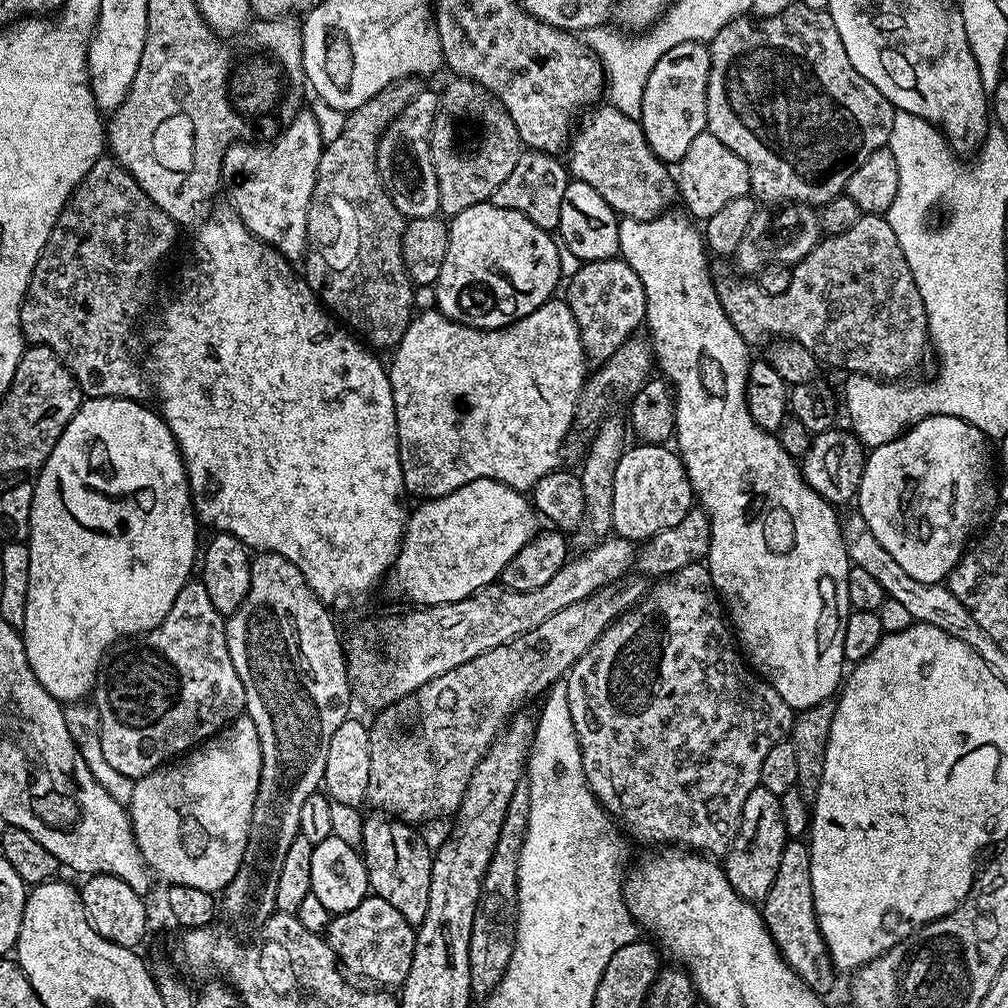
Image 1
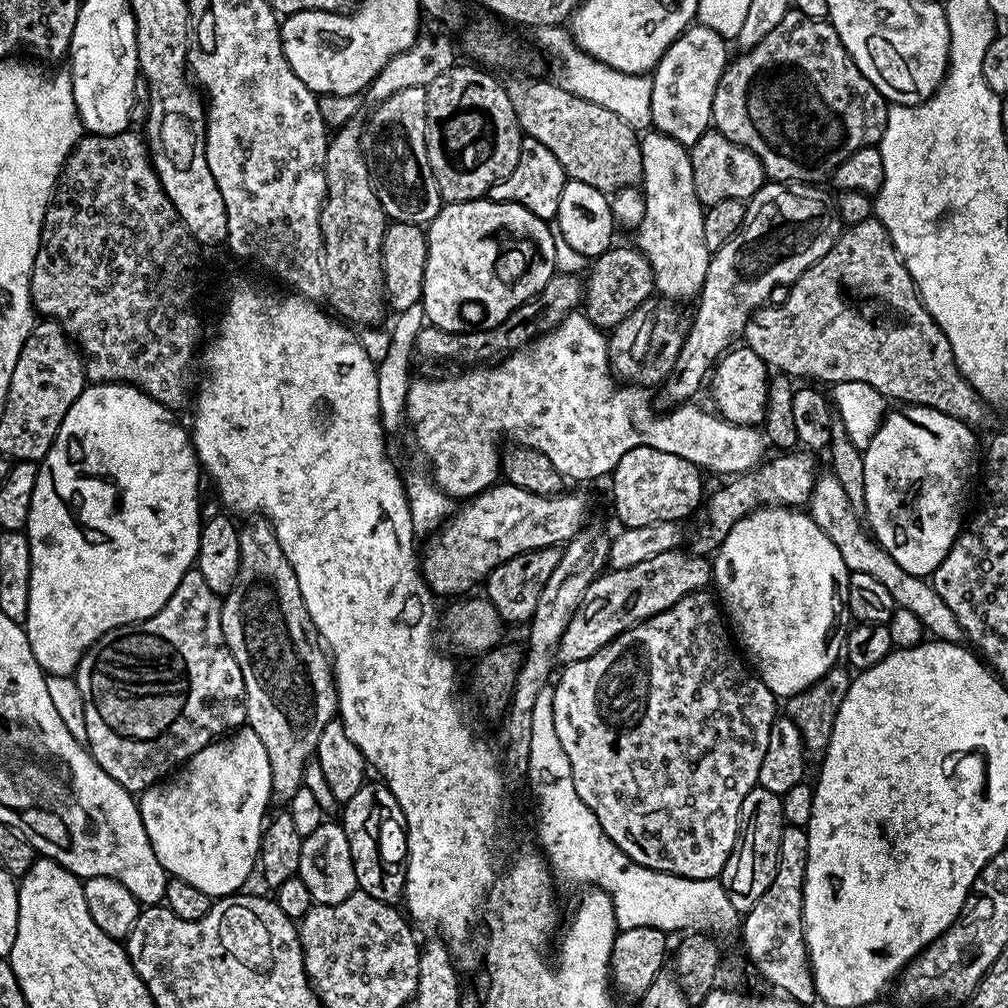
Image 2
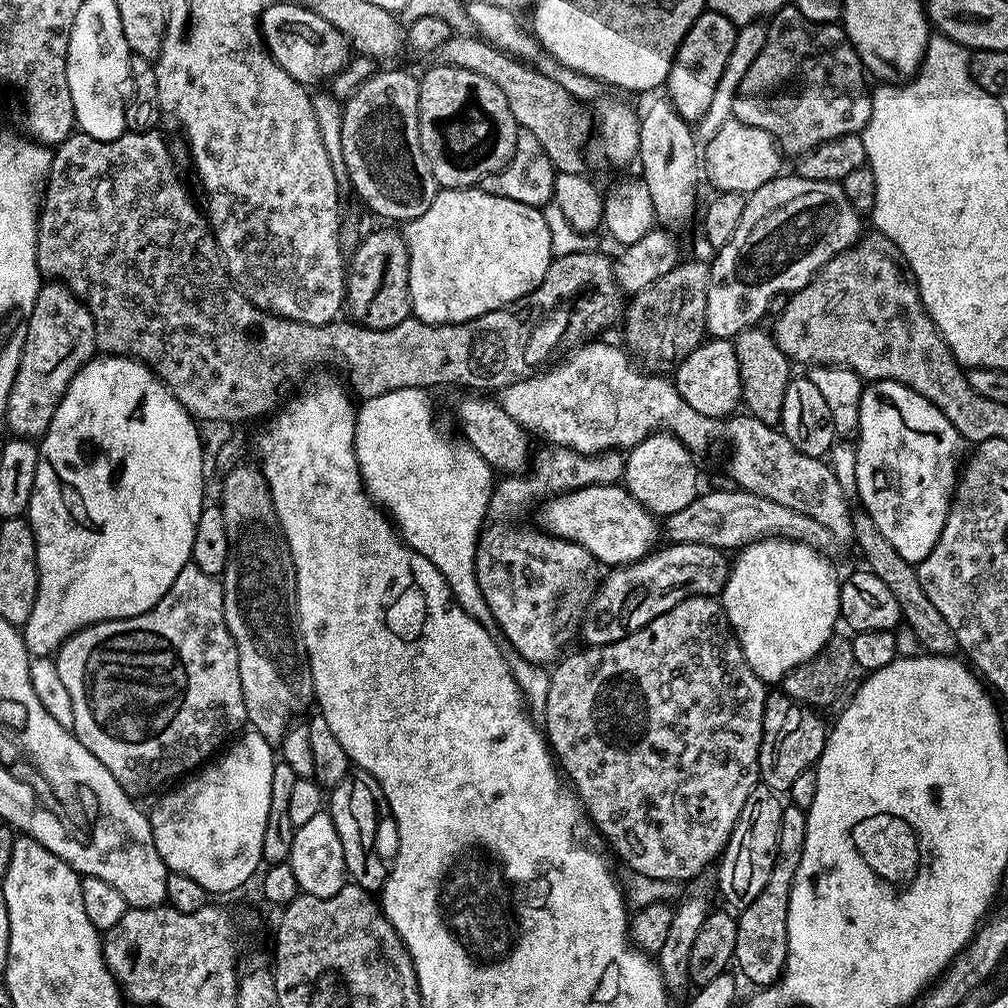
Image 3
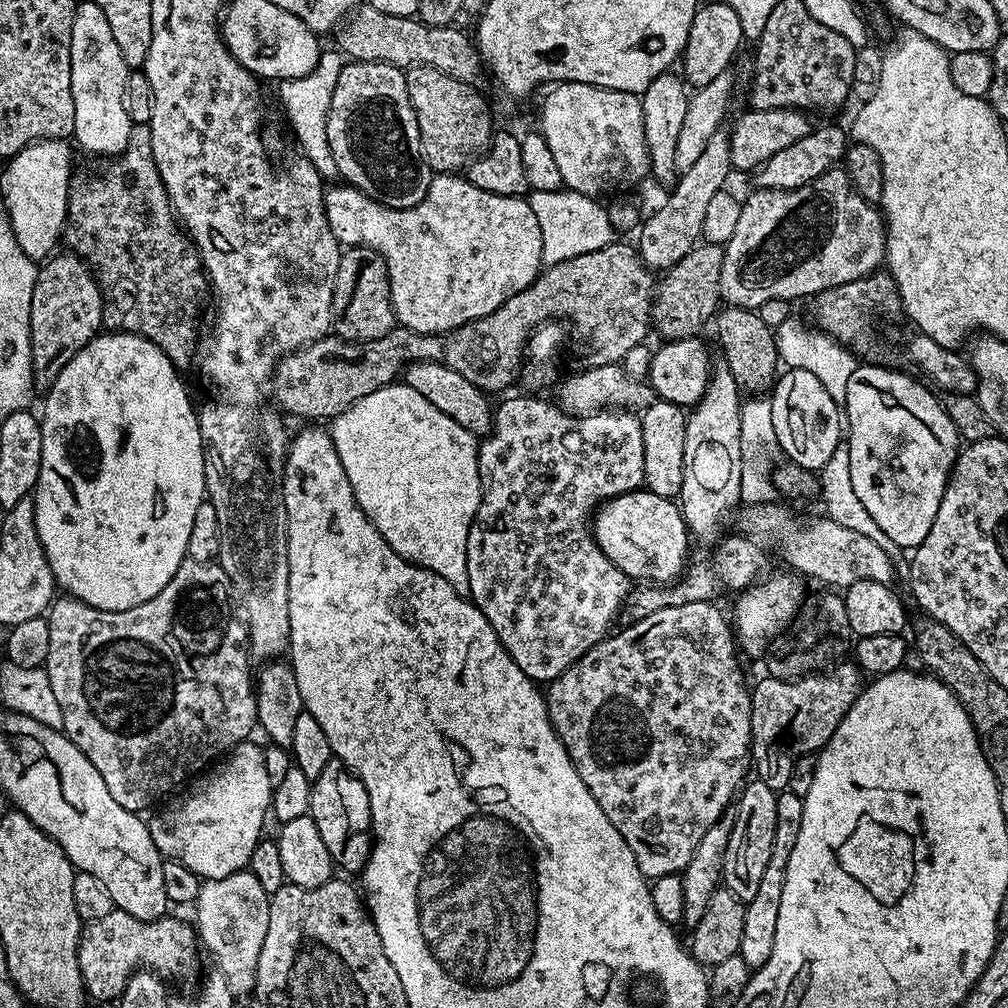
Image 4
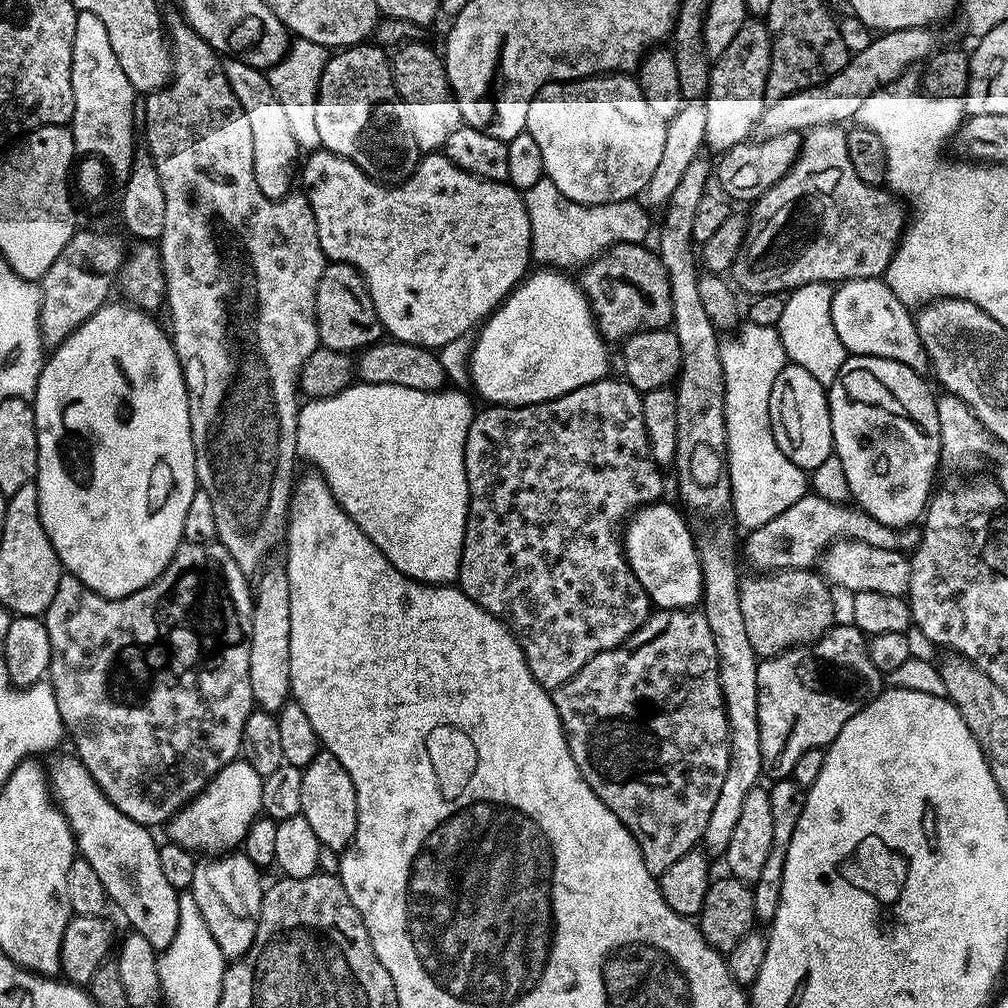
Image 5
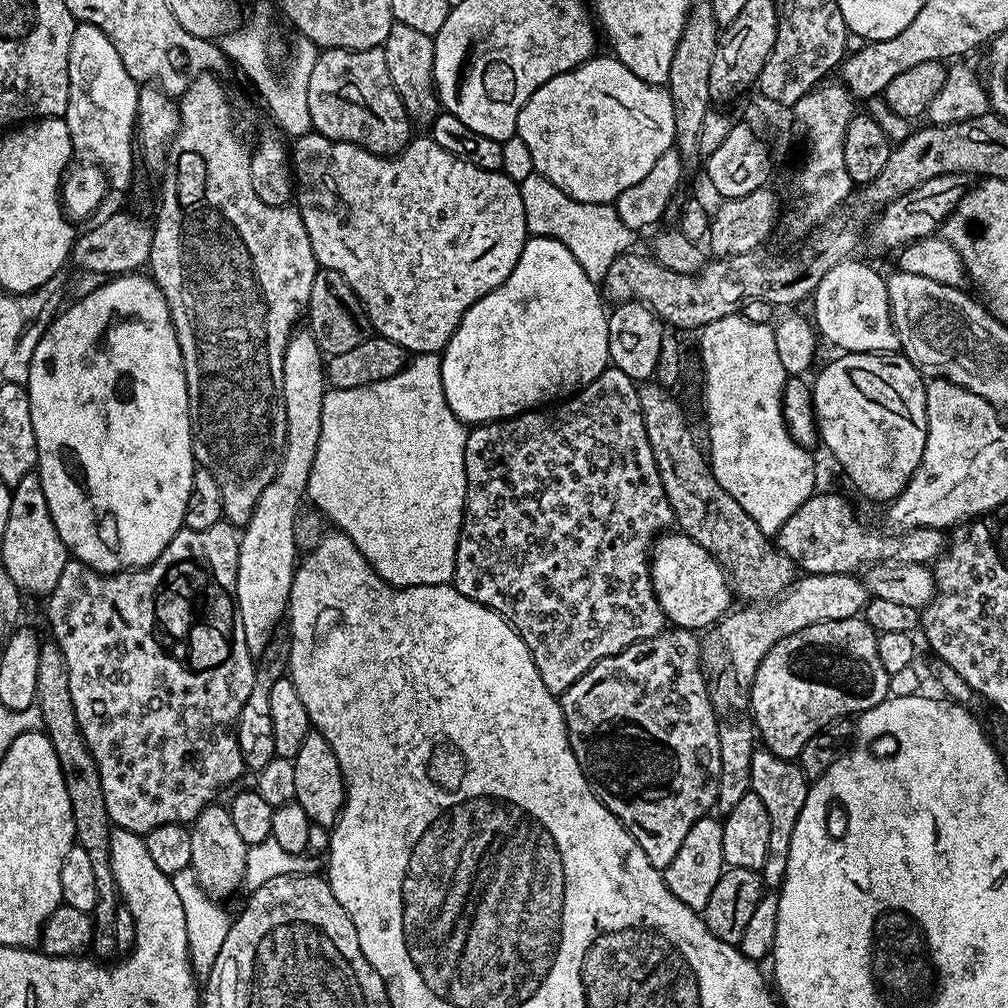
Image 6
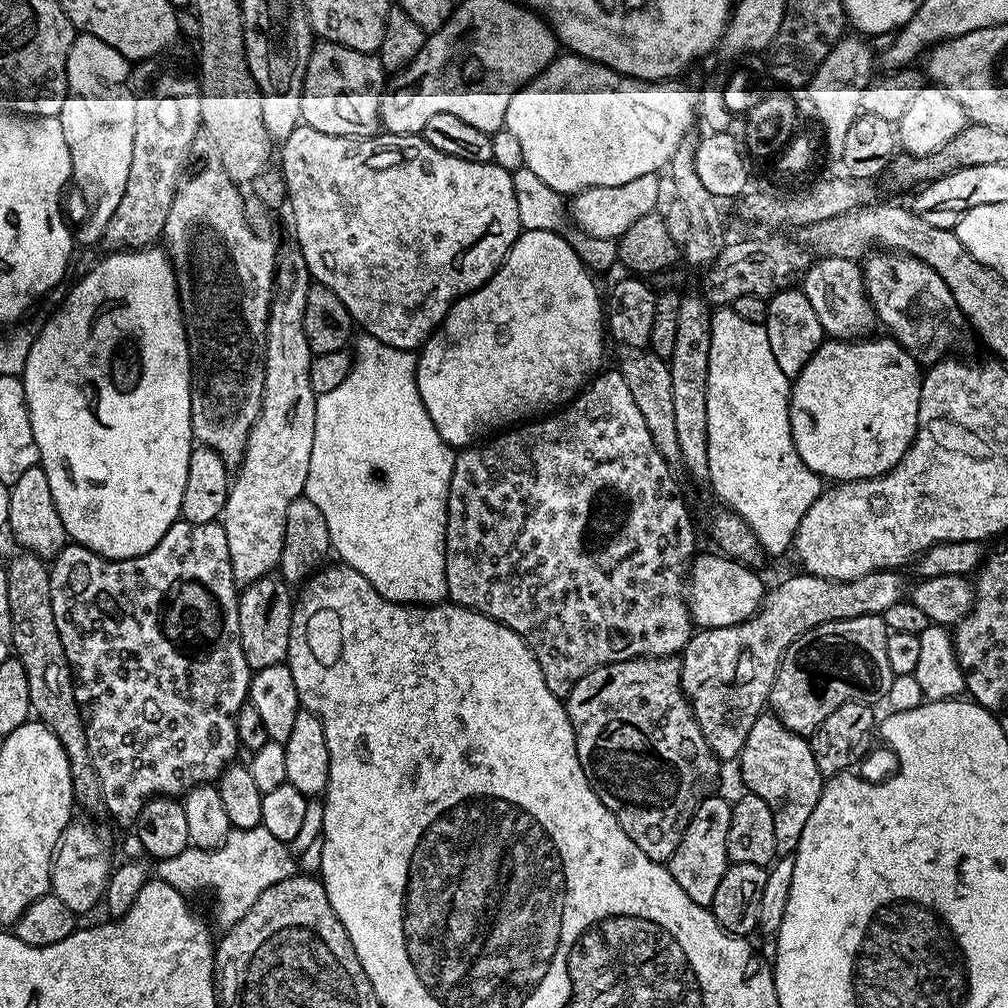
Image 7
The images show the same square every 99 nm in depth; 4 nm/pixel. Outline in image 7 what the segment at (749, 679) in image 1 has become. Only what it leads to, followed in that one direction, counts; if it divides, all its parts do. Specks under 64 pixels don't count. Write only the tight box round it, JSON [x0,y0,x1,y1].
[566,656,721,862]

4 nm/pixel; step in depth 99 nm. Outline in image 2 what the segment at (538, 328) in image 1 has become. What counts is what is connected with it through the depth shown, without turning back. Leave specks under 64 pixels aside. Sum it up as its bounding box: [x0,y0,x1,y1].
[404,310,766,498]

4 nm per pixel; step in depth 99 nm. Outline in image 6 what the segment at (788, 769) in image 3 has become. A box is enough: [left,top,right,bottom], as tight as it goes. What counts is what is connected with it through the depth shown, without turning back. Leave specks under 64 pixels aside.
[750,616,889,760]

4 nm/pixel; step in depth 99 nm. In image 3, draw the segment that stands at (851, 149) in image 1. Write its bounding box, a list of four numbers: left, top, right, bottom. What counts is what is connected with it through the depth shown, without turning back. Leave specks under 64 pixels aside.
[732,6,872,158]

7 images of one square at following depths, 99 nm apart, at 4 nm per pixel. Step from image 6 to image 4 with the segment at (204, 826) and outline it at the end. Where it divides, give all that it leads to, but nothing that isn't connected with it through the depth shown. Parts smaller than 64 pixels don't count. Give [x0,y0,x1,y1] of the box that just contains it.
[194,870,270,994]

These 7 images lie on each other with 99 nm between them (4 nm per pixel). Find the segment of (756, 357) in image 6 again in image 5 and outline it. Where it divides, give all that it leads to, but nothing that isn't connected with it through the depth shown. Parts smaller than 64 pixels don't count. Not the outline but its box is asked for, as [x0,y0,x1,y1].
[720,322,809,530]

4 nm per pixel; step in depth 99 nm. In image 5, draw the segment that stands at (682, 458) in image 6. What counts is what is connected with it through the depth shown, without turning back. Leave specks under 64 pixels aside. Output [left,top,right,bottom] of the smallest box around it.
[740,568,837,657]

